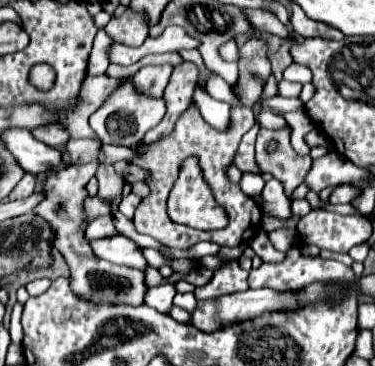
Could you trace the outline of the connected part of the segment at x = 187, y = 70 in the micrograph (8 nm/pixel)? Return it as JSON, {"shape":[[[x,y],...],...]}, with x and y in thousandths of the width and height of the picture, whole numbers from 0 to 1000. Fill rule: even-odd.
{"shape":[[[488,169],[483,180],[472,180],[461,191],[445,246],[435,251],[445,306],[440,306],[435,328],[403,361],[387,366],[387,377],[376,383],[381,399],[419,388],[424,377],[440,377],[445,366],[456,366],[456,355],[467,350],[467,333],[477,328],[488,301],[504,295],[504,279],[515,268],[520,235],[525,235],[525,213],[531,213],[531,197],[509,169]]]}

